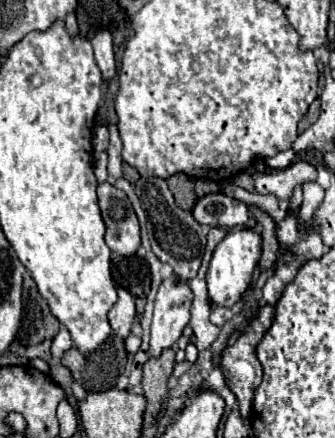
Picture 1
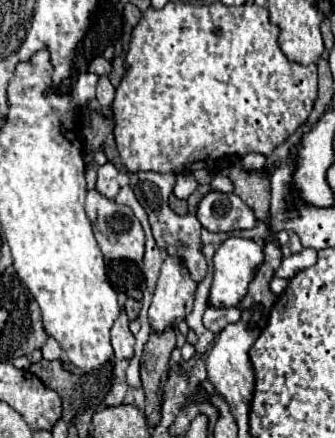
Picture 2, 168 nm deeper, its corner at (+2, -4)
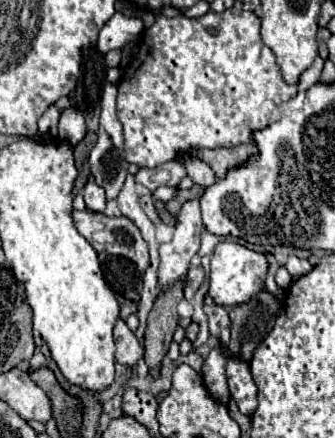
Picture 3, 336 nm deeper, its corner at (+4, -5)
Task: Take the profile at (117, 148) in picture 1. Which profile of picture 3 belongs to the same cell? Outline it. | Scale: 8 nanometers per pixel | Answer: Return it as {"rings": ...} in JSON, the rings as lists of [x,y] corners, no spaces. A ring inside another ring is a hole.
{"rings":[[[92,179],[84,187],[84,201],[90,211],[104,211],[106,209],[104,189],[100,189],[100,185],[96,185],[96,181],[92,181]]]}

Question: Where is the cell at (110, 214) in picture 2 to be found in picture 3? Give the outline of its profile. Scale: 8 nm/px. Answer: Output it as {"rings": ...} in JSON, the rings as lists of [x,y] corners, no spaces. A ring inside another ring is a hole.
{"rings":[[[88,209],[74,211],[72,217],[80,235],[86,237],[98,253],[126,257],[144,273],[148,267],[148,245],[142,239],[140,229],[128,217],[108,217]]]}

